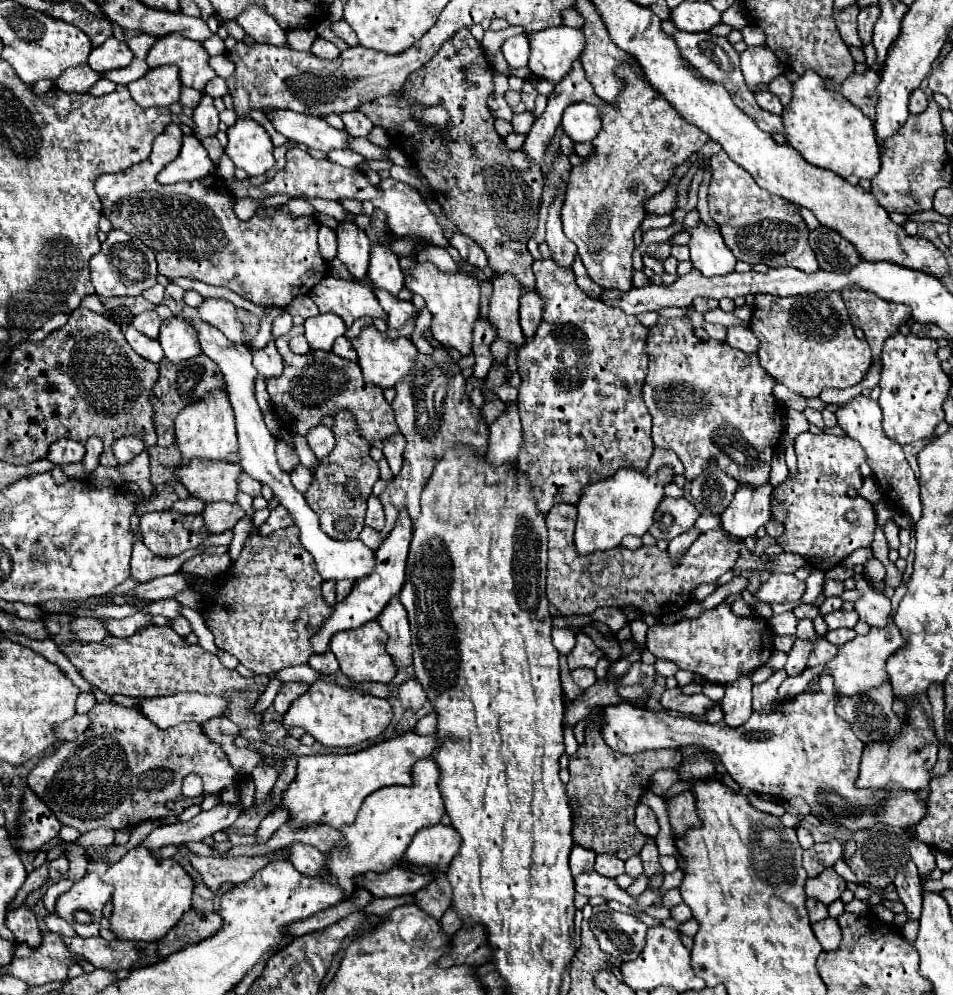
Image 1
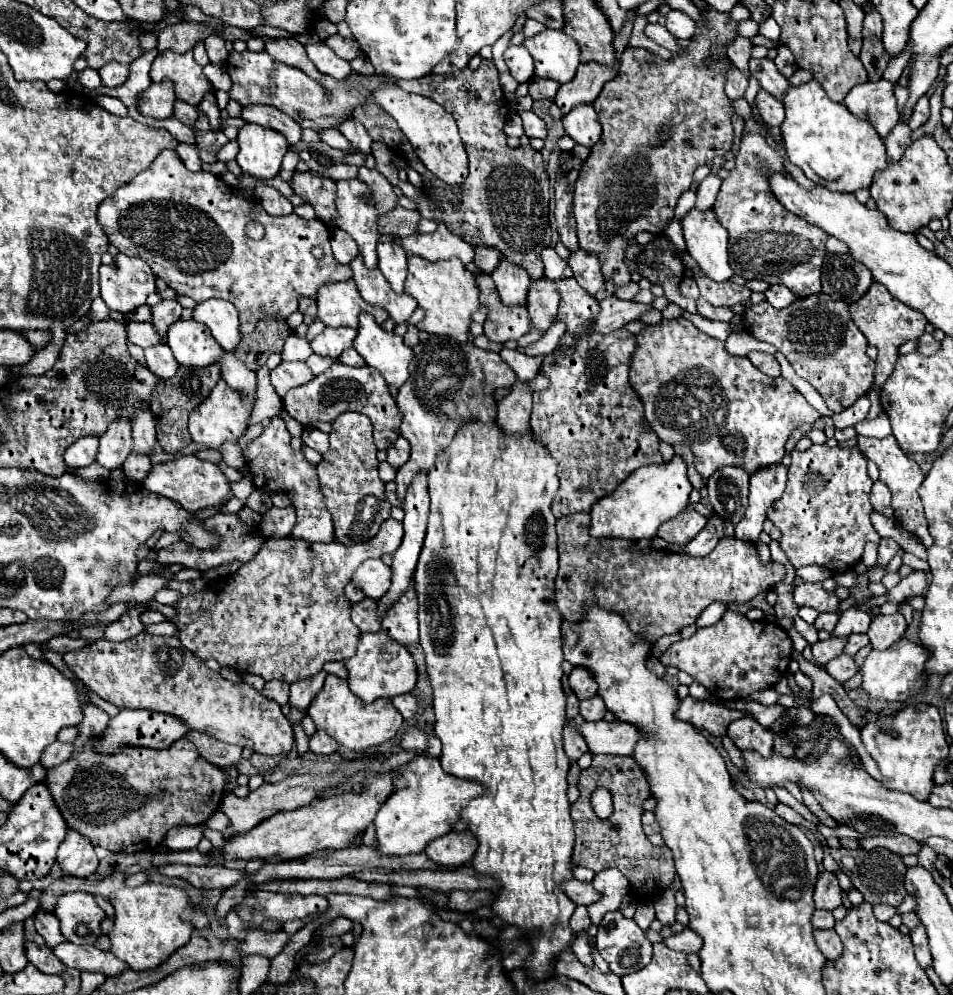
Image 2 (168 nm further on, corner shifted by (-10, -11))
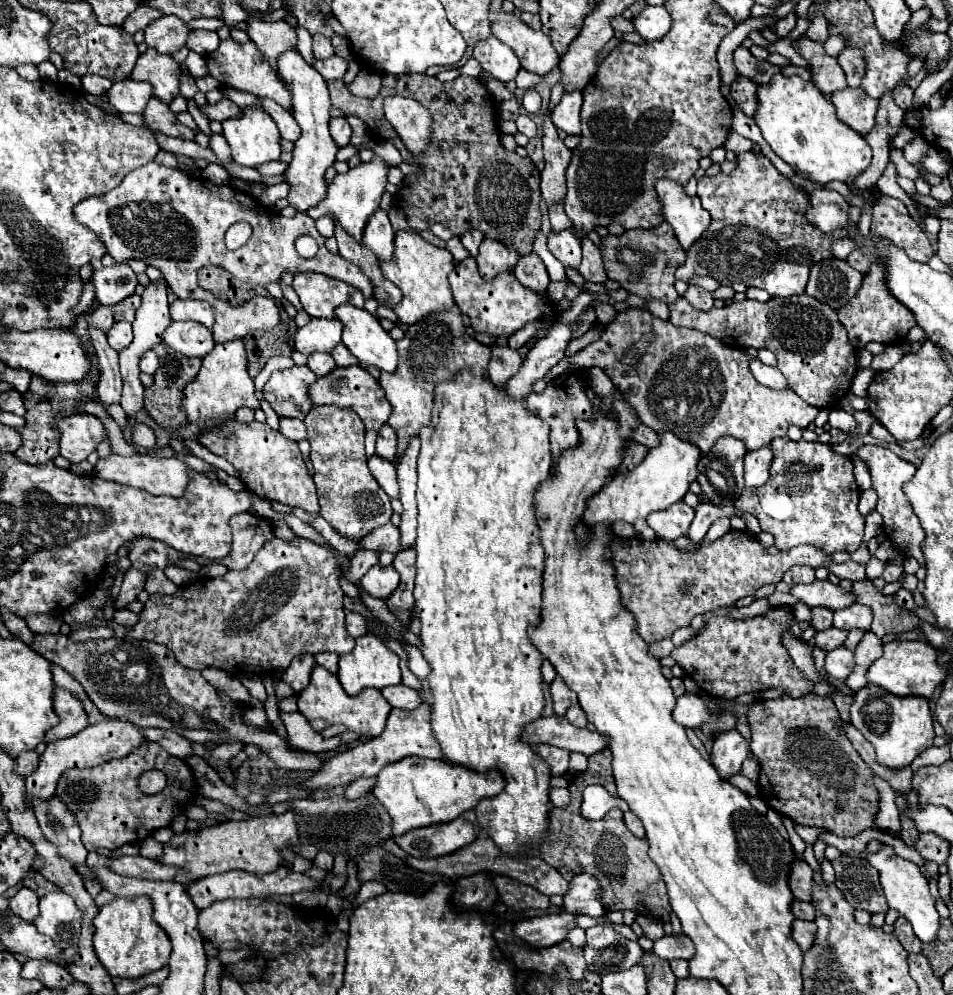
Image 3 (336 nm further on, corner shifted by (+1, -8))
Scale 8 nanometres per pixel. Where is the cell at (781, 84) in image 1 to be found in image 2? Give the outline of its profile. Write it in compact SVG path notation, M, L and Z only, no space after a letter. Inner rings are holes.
M751 59L749 61L749 71L753 77L759 81L759 85L771 93L777 99L783 99L783 93L789 89L789 81L777 71L775 63L771 59Z

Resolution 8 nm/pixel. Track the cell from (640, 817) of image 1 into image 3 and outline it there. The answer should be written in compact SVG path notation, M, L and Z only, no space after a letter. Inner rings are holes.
M626 812L626 814L624 814L624 822L626 822L628 830L630 830L636 838L644 838L644 826L642 826L640 818L636 818L636 814Z

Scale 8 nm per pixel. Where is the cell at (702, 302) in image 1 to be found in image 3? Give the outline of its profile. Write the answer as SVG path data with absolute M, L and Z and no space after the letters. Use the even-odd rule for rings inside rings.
M690 286L690 288L686 290L684 298L686 298L696 310L702 310L702 312L712 310L712 304L714 304L714 300L710 298L710 294L708 294L704 288L698 288L698 286Z

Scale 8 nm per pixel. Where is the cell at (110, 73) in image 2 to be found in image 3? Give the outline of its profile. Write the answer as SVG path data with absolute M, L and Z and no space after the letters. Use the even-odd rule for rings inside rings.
M86 74L82 78L82 86L86 92L94 94L94 96L102 96L108 92L108 88L112 86L110 78L104 78L104 76L98 76L98 74Z

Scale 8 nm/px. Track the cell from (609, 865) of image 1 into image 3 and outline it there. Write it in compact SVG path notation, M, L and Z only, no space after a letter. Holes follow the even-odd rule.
M576 874L570 882L570 890L564 896L564 910L586 914L592 918L604 916L606 908L600 902L600 882L592 874Z

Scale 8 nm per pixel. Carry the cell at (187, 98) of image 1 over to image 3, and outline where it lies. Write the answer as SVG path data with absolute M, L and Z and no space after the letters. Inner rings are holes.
M150 98L146 112L144 112L144 120L150 130L160 130L168 136L178 136L178 138L189 141L193 141L195 138L194 130L178 122L178 118L170 110L170 106L166 102L160 102L158 98Z

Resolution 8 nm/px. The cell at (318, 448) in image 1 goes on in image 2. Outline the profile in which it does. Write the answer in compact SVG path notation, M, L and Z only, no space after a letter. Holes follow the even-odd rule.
M305 429L301 435L301 441L303 441L303 445L307 445L319 453L327 453L327 449L329 449L329 435L321 433L319 429Z

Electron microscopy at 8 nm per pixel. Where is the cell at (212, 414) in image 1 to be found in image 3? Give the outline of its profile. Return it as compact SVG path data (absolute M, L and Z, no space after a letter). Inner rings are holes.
M232 340L226 344L216 344L214 350L202 358L202 368L194 382L184 388L182 408L190 422L206 418L234 416L238 408L260 409L260 400L254 396L254 382L246 370L246 352L242 340Z

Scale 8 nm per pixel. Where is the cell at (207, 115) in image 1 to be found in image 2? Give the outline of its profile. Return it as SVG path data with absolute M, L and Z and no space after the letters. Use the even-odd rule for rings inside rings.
M209 91L205 93L205 97L201 99L199 103L199 109L209 117L209 123L211 123L211 129L217 129L221 125L221 117L219 117L219 107L217 107L217 101L215 101L215 95Z

